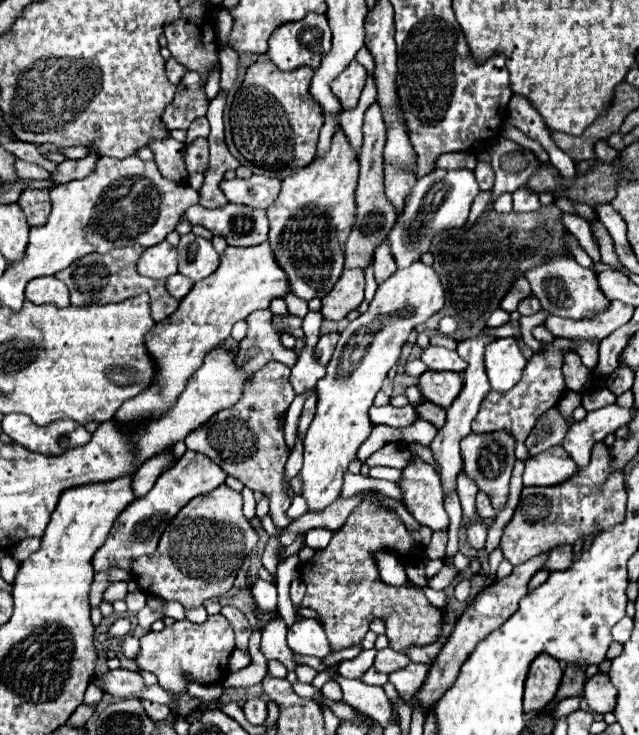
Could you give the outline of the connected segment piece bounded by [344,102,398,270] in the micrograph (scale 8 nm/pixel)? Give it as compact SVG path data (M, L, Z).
M374 102L364 116L364 144L360 150L360 180L356 190L358 214L344 246L344 268L366 270L374 260L374 250L388 238L398 218L396 208L384 196L384 142L386 142L386 126L384 126L382 110Z

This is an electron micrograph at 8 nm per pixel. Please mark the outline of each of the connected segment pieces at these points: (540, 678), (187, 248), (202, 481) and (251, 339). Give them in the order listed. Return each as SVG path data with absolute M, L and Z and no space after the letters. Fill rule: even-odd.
M540 654L528 672L524 690L524 712L540 712L556 696L558 684L562 680L562 668L558 660L548 654Z
M192 232L184 234L178 244L178 272L192 278L202 280L210 276L220 264L220 256L214 250L212 242L200 238Z
M186 450L184 456L156 480L154 488L144 498L138 498L132 504L128 504L128 508L116 518L108 540L94 554L94 560L92 560L94 570L100 572L100 570L110 568L110 566L120 566L120 568L130 570L130 564L132 564L134 558L138 558L142 554L150 554L150 552L156 550L162 530L170 524L170 520L192 498L212 492L214 488L224 484L226 478L228 478L228 474L224 470L220 470L220 466L214 464L208 456Z
M256 310L252 312L248 322L248 334L240 342L238 350L238 366L246 372L260 370L266 362L282 362L288 368L292 368L298 362L298 354L294 350L288 350L280 342L280 332L272 326L274 314L270 310Z

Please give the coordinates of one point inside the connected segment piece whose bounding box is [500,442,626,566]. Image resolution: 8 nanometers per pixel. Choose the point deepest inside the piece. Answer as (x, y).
(547, 516)

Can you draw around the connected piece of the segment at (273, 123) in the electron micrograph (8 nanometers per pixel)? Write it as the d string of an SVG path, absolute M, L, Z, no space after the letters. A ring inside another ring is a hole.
M254 62L246 70L246 78L232 102L230 124L234 144L248 162L272 172L282 168L304 168L316 158L324 112L310 94L312 74L314 70L310 66L282 72L272 62Z

